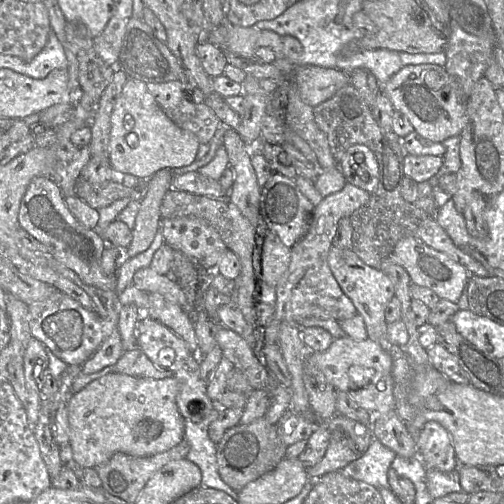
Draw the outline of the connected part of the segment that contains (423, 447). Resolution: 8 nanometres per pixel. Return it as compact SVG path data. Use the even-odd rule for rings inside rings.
M436 421L425 423L417 437L418 457L427 471L452 472L460 466L451 438Z

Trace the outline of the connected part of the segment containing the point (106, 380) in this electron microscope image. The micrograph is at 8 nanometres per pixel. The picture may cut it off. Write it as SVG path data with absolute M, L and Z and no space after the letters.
M111 372L90 382L73 394L67 404L73 460L83 468L95 468L118 452L146 457L175 447L184 439L184 419L177 408L177 393L178 381L174 376L153 379Z

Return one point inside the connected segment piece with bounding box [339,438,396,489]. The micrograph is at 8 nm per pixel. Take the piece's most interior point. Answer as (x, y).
(372, 466)

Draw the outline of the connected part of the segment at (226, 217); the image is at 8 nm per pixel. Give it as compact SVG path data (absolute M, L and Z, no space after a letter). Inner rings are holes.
M170 189L163 198L160 212L162 219L194 216L205 220L217 230L228 250L235 253L240 261L240 274L234 280L234 290L238 290L239 304L252 306L254 300L259 302L261 297L266 295L267 290L262 279L261 251L256 245L254 229L240 211L228 202L227 198L212 198Z

